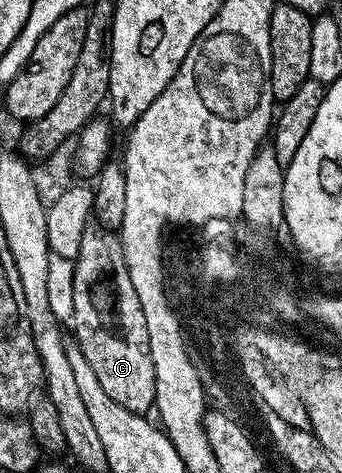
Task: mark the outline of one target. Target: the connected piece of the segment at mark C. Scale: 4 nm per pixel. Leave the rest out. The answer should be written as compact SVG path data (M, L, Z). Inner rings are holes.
M99 225L85 230L75 266L74 309L70 320L70 327L76 330L75 346L80 347L86 361L90 361L90 369L94 369L102 389L106 389L106 397L118 401L122 409L130 409L136 415L151 412L156 401L156 378L154 361L150 357L150 337L146 329L146 316L142 314L142 301L138 301L138 293L134 293L119 238Z

